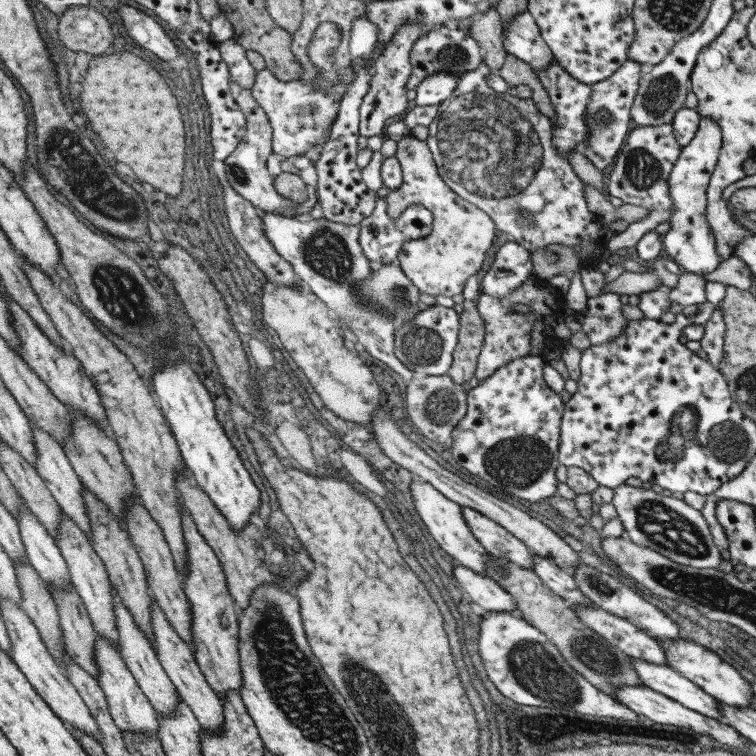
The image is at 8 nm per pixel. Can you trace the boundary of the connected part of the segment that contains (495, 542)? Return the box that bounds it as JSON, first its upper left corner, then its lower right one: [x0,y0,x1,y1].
[462,507,534,570]

